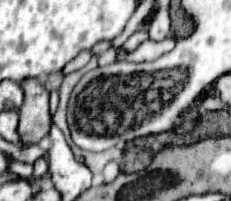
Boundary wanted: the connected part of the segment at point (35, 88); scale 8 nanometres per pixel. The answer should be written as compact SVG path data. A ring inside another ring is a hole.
M25 78L21 88L23 106L19 108L19 136L23 144L37 144L51 128L49 92L39 78Z

